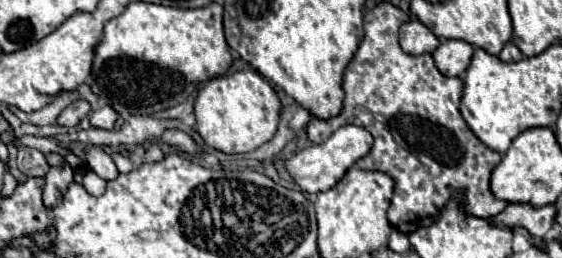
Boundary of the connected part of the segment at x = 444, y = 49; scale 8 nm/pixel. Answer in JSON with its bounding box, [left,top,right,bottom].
[432,40,474,78]

